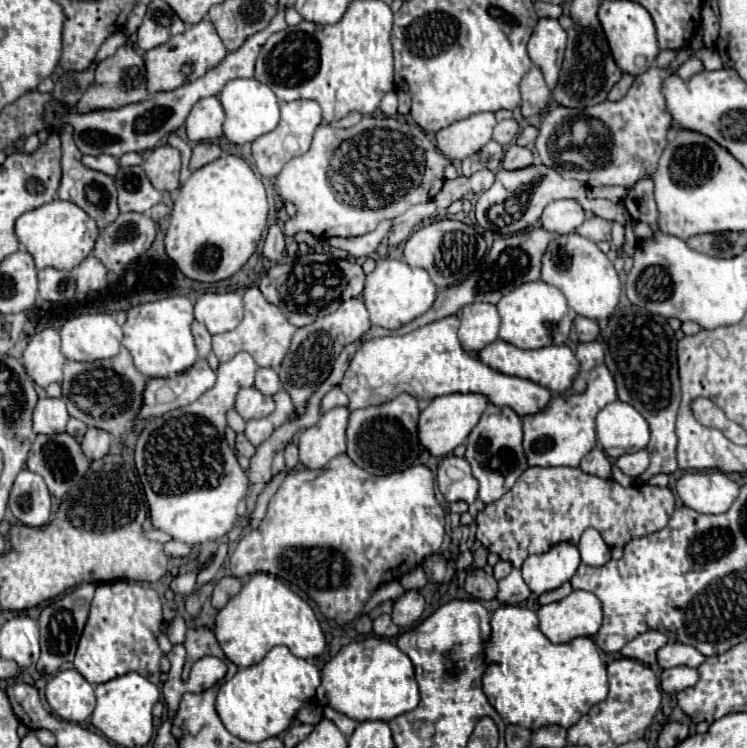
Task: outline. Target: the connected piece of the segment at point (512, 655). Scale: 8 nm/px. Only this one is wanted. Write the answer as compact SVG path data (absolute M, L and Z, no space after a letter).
M501 606L493 612L491 634L485 642L485 672L483 672L483 692L491 706L503 718L505 724L519 724L529 730L537 730L547 724L559 724L569 728L591 706L607 698L607 672L597 646L591 638L575 638L569 644L551 644L539 630L537 614L525 606Z

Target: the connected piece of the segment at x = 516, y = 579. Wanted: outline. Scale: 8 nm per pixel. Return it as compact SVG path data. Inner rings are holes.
M517 568L511 570L509 576L505 576L503 580L499 580L499 592L497 592L497 600L505 602L505 604L521 604L529 598L531 590L525 584L521 572Z

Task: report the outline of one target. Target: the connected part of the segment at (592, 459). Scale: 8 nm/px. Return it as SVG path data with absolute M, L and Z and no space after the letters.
M597 446L593 448L579 464L579 468L587 474L593 474L593 476L599 476L599 478L611 478L611 462L607 460L605 452Z

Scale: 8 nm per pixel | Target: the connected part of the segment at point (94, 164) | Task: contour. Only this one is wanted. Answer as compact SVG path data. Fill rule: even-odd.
M83 156L83 164L109 176L115 176L115 172L119 170L119 158L115 156Z

